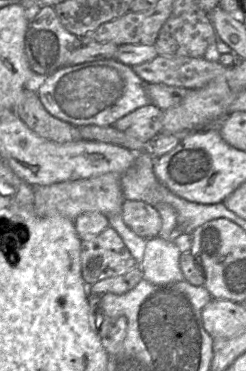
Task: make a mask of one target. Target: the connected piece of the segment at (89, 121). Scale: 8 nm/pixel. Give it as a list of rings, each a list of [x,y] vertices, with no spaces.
[[[115,58],[64,66],[36,83],[44,108],[55,118],[75,127],[113,126],[119,119],[151,103],[146,84],[133,70]]]

